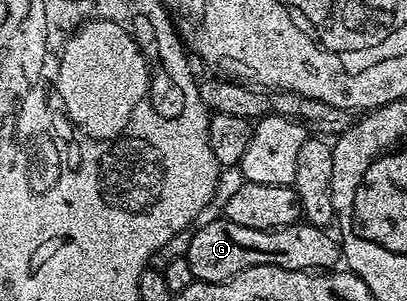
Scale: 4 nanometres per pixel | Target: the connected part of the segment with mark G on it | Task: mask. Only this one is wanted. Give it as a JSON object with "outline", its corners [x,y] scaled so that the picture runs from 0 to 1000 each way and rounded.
{"outline":[[[560,728],[541,731],[514,734],[506,748],[486,744],[472,764],[474,791],[455,857],[464,864],[474,917],[486,934],[565,934],[587,914],[587,900],[639,880],[808,900],[833,867],[830,791],[821,777],[816,787],[811,764],[786,748],[732,741],[693,761],[629,761],[595,754],[590,741],[568,741]]]}

